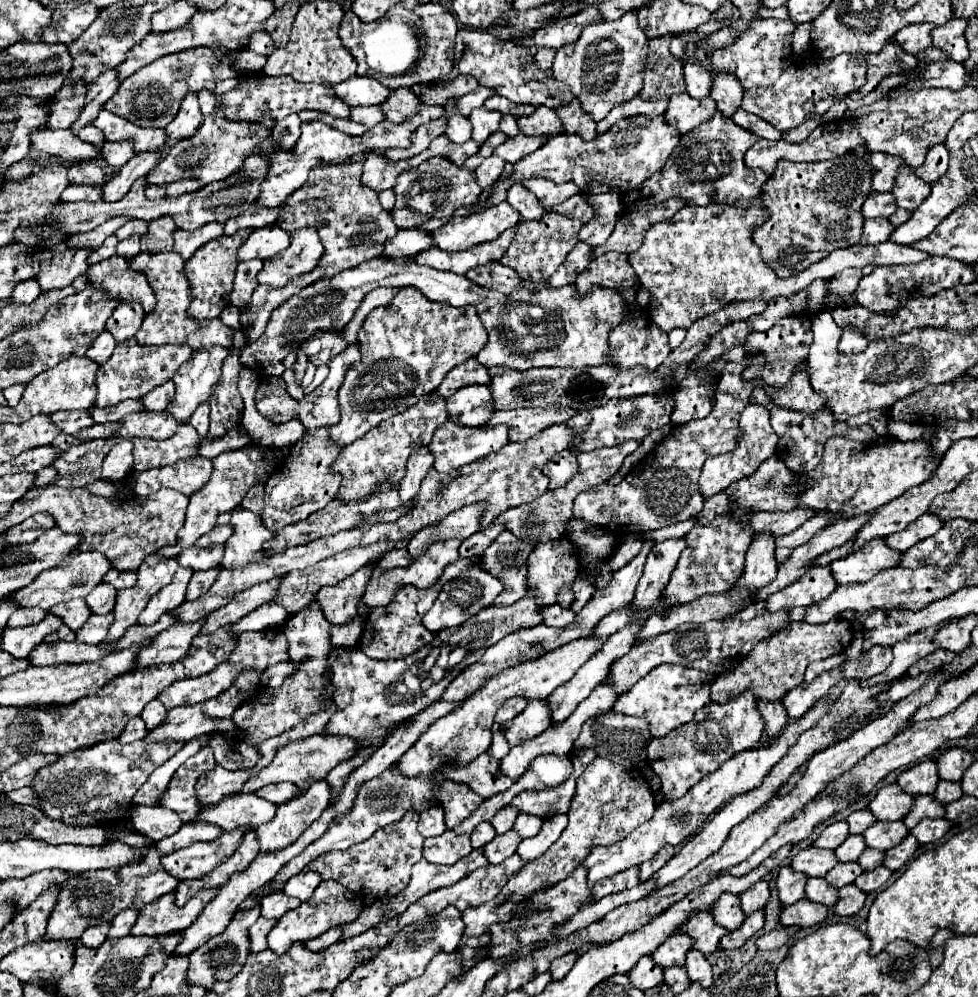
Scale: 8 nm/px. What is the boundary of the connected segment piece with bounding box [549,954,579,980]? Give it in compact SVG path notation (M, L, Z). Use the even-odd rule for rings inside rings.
M567 954L567 956L561 956L561 958L557 958L557 960L553 960L553 964L551 964L551 976L553 976L553 980L561 980L571 968L573 968L573 964L577 962L577 954Z

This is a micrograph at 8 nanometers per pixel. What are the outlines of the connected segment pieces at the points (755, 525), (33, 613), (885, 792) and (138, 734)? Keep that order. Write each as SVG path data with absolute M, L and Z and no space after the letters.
M795 508L789 512L757 512L751 516L751 530L753 534L769 532L773 536L783 536L799 528L813 514L815 512L807 508Z
M21 608L15 610L15 614L11 614L7 626L9 628L17 628L17 626L31 626L35 622L41 622L47 616L45 610L33 610L33 608Z
M889 784L889 786L883 786L879 794L871 800L869 810L879 820L895 822L895 820L903 820L909 814L913 802L915 802L915 796L903 792L899 784Z
M137 716L137 718L131 718L131 720L129 720L125 732L119 736L119 742L121 742L121 744L131 744L131 742L135 742L135 740L143 740L145 736L147 736L147 726L145 726L145 722Z

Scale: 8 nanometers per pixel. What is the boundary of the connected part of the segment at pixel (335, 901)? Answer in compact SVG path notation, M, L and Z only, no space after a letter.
M333 880L321 882L309 902L303 902L299 908L289 910L287 914L283 914L279 918L279 922L269 932L269 938L267 938L269 950L273 950L275 954L285 954L295 942L309 942L313 938L317 938L319 934L327 932L329 928L353 922L361 910L363 910L363 898L359 900L355 894L351 894L339 882L333 882Z

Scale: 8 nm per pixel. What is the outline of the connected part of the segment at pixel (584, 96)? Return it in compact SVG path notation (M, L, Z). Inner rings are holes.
M627 12L623 18L615 22L601 22L595 26L587 26L583 30L581 38L575 44L563 46L557 50L555 62L553 62L553 76L561 82L565 82L573 94L579 98L583 112L589 114L595 122L603 120L619 102L627 102L635 96L639 96L643 88L643 70L647 64L647 36L643 30L639 30L635 12ZM603 38L611 38L611 42L617 46L621 58L615 58L615 62L597 62L597 66L585 66L589 58L589 48L595 42L601 42Z

